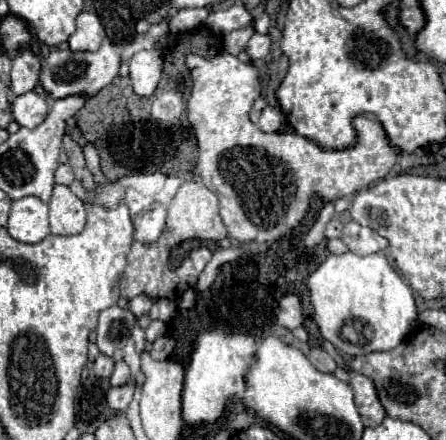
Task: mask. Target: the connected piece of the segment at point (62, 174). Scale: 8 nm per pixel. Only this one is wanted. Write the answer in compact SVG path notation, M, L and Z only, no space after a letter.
M59 165L57 173L55 173L55 181L57 181L59 185L71 185L71 181L73 181L73 171L71 171L71 167L69 167L69 165Z

